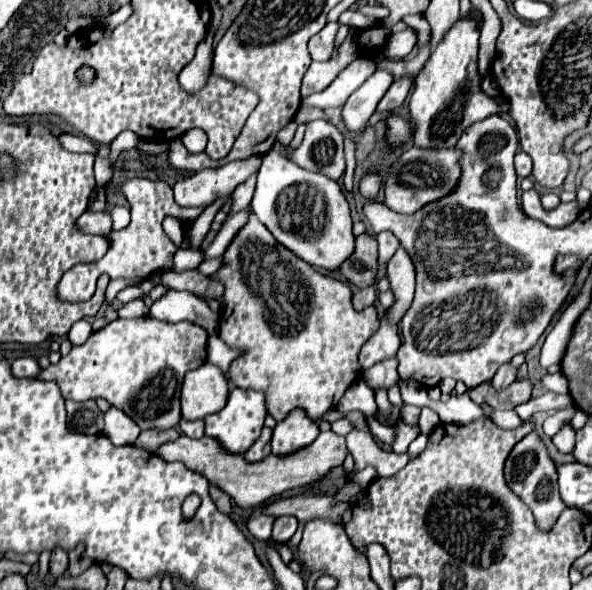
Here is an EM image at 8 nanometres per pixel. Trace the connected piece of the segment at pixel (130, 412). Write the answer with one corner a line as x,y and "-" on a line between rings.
151,316
143,318
129,318
129,320
113,320
105,328
93,332
89,340
83,346
71,348
67,356
59,360
59,364
45,368
35,378
37,380
53,380
59,388
65,400
85,402
103,398
111,406
123,410
141,430
149,428
173,428
181,420
181,408
179,408
179,394
183,376
187,370
193,370
207,362
207,332
191,322
161,322

